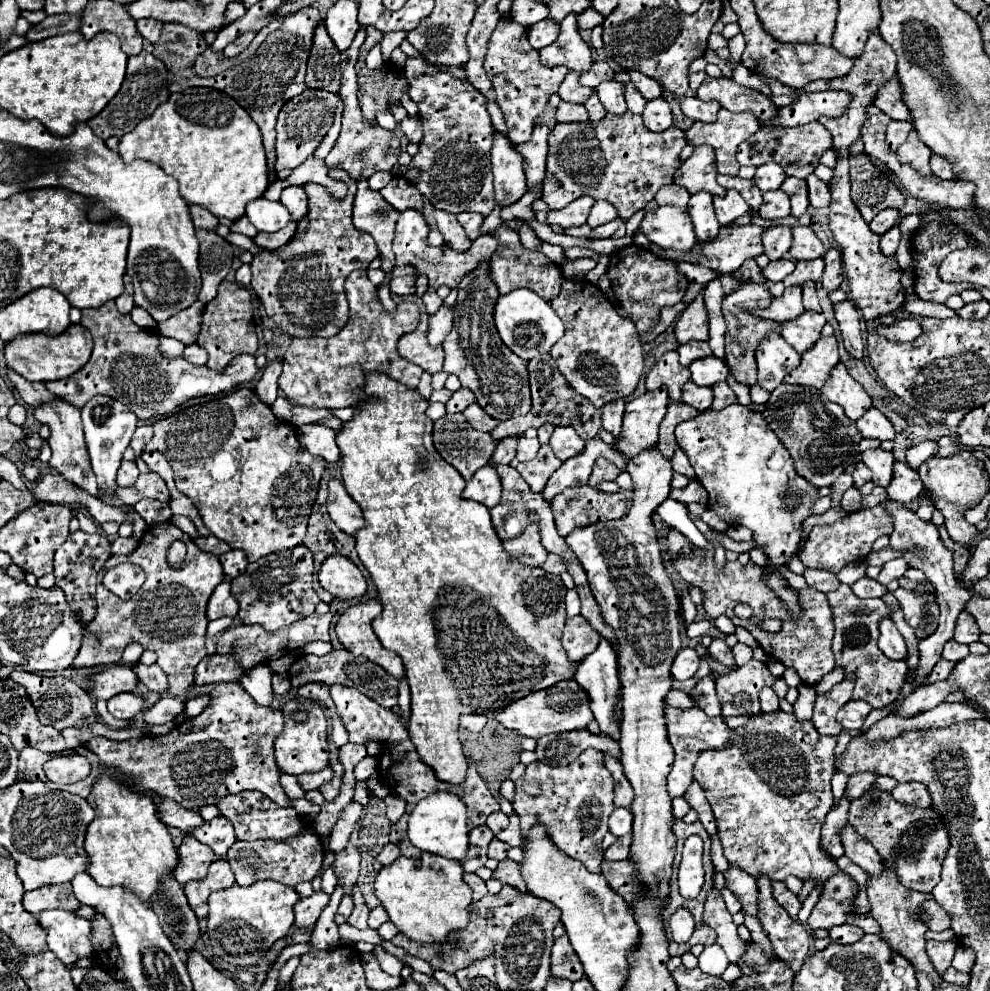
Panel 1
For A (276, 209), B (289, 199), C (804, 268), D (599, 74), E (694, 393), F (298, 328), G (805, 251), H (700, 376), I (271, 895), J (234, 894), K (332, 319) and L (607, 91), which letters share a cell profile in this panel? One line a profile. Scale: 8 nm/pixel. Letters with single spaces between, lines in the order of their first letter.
A
B
C
D
E
F K
G
H
I J
L

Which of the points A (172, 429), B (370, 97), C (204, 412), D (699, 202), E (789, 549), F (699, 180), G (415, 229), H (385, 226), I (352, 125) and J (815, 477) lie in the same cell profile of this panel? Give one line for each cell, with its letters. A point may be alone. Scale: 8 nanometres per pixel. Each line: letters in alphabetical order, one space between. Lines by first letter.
A C
B
D
E
F
G
H
I
J

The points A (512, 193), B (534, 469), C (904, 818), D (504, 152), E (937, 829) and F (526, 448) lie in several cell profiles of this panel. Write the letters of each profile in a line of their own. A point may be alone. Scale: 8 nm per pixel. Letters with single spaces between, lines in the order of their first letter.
A D
B
C E
F

